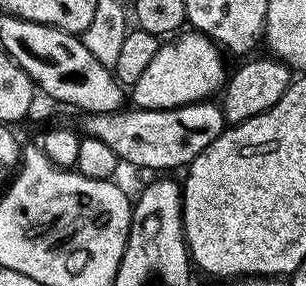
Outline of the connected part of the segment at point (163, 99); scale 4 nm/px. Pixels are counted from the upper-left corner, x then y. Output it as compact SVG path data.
M194 30L184 31L160 43L157 54L153 54L153 62L149 62L145 74L141 74L141 78L137 78L137 82L130 89L130 99L131 96L135 99L132 100L134 107L161 110L197 104L214 97L211 95L220 91L225 80L223 60L219 55L221 52L215 42Z

